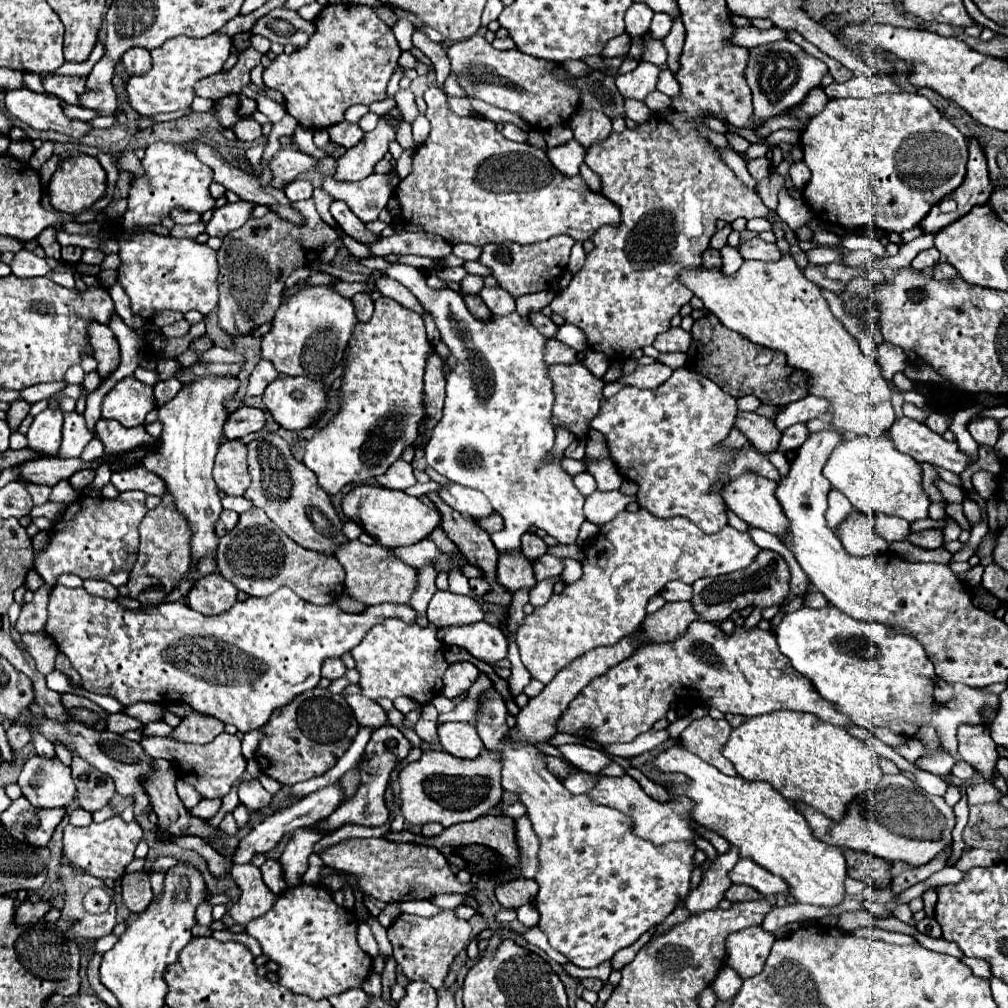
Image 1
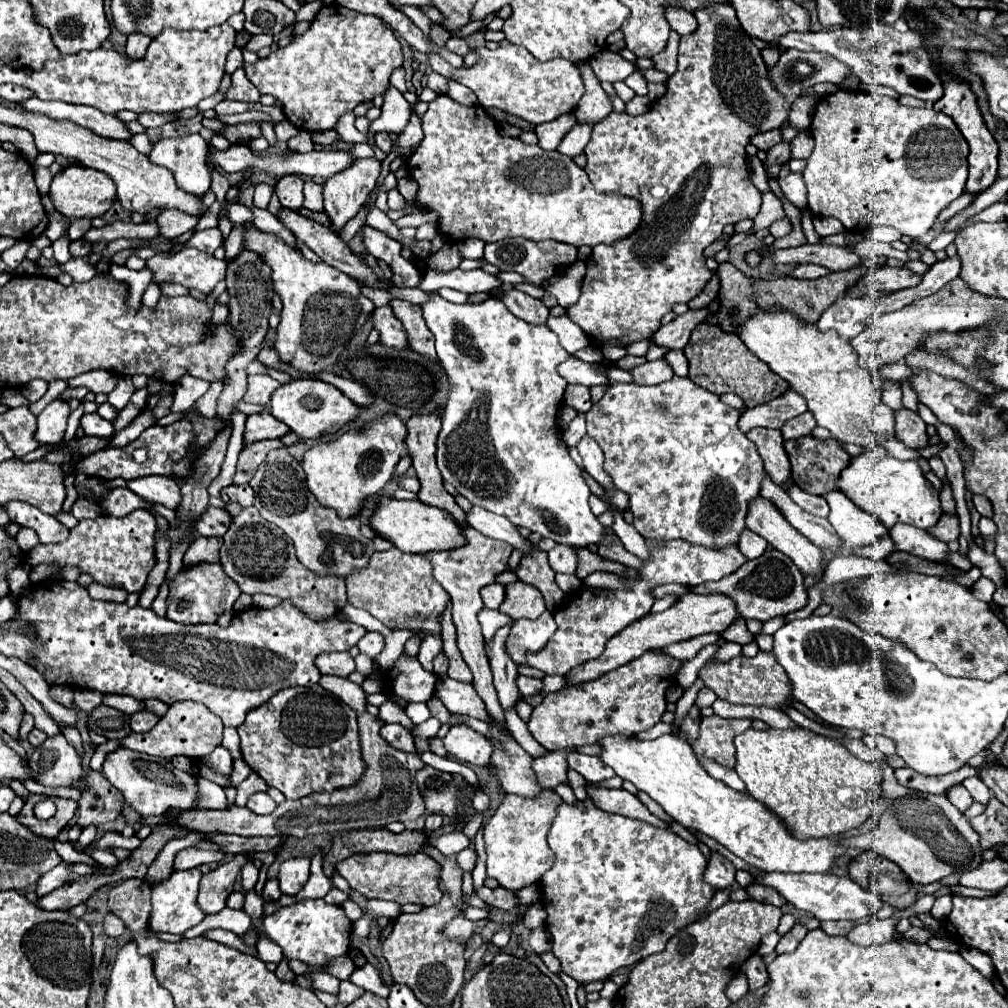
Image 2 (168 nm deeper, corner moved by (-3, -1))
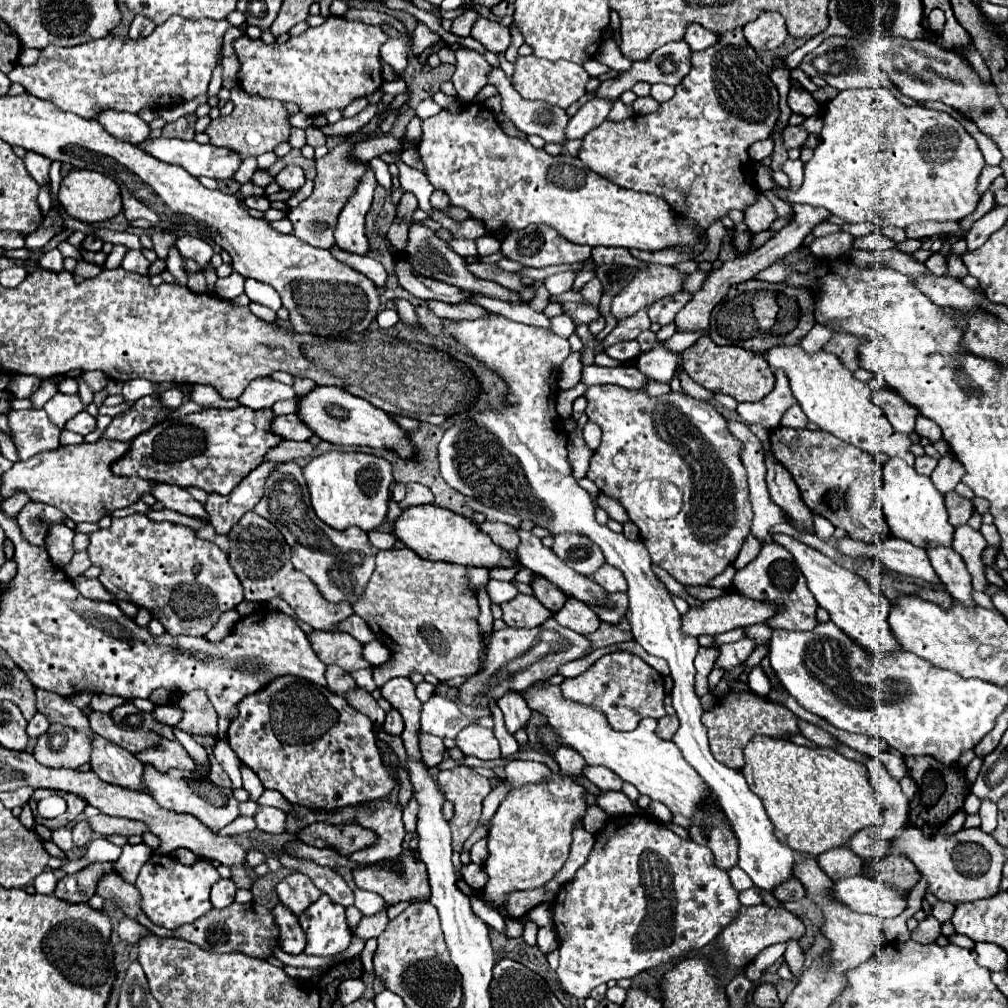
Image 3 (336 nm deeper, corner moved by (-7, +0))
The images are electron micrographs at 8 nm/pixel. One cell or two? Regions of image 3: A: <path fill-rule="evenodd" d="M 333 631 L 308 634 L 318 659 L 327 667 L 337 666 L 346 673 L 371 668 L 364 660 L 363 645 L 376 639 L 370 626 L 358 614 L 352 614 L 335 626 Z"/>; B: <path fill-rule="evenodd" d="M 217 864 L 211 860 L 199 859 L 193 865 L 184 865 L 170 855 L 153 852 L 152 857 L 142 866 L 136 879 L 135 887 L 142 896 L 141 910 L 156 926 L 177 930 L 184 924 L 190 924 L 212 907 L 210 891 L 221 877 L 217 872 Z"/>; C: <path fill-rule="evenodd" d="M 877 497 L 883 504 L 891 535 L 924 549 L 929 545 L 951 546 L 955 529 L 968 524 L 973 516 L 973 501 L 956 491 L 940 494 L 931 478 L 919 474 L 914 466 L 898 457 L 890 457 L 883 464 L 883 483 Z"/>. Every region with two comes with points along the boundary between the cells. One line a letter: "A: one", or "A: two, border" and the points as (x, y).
A: two, border (336, 630), (349, 633), (363, 644)
B: one
C: two, border (944, 495), (948, 521), (954, 529)

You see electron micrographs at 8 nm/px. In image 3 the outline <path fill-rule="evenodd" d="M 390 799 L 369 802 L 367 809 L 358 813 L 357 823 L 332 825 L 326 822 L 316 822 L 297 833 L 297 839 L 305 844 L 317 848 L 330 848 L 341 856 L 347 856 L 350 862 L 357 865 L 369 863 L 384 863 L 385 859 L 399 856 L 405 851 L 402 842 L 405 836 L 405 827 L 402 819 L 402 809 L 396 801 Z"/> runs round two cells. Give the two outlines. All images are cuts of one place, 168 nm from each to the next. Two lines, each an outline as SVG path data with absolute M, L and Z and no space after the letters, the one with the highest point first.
M391 800L369 802L369 807L358 813L357 823L374 831L378 840L368 848L351 854L350 862L357 865L384 863L385 859L399 856L405 852L402 848L405 838L403 810L396 801L392 801L393 804L388 801Z
M316 822L297 833L297 839L317 848L330 848L341 856L350 857L363 848L375 844L378 836L374 831L364 828L361 824L332 825Z

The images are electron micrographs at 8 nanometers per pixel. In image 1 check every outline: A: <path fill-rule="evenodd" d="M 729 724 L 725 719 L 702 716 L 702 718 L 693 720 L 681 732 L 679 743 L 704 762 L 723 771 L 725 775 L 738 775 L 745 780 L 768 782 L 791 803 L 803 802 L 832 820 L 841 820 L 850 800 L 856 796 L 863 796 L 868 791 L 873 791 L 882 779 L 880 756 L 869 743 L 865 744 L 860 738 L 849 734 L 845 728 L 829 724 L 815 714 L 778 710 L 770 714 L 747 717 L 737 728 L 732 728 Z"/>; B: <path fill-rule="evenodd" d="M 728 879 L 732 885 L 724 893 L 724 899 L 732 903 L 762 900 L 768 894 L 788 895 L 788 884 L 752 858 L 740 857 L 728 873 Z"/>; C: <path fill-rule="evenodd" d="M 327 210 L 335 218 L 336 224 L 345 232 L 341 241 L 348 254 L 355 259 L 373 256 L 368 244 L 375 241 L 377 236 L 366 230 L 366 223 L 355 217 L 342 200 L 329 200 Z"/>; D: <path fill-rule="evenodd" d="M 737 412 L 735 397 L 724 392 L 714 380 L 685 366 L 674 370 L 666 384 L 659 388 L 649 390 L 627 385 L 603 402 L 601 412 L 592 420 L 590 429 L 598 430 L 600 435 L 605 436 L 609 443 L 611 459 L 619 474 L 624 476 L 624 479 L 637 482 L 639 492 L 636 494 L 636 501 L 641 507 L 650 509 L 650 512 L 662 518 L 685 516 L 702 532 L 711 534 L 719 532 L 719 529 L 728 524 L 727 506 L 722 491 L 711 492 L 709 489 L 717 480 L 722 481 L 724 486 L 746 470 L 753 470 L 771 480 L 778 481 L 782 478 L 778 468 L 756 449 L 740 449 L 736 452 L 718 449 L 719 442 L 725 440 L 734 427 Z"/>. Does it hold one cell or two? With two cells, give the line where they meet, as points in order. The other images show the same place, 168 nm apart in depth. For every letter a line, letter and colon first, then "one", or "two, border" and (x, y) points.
A: two, border (732, 728), (721, 748), (721, 752), (733, 765), (737, 774)
B: two, border (732, 884), (750, 885), (764, 895)
C: two, border (345, 234), (356, 239), (367, 245)
D: one

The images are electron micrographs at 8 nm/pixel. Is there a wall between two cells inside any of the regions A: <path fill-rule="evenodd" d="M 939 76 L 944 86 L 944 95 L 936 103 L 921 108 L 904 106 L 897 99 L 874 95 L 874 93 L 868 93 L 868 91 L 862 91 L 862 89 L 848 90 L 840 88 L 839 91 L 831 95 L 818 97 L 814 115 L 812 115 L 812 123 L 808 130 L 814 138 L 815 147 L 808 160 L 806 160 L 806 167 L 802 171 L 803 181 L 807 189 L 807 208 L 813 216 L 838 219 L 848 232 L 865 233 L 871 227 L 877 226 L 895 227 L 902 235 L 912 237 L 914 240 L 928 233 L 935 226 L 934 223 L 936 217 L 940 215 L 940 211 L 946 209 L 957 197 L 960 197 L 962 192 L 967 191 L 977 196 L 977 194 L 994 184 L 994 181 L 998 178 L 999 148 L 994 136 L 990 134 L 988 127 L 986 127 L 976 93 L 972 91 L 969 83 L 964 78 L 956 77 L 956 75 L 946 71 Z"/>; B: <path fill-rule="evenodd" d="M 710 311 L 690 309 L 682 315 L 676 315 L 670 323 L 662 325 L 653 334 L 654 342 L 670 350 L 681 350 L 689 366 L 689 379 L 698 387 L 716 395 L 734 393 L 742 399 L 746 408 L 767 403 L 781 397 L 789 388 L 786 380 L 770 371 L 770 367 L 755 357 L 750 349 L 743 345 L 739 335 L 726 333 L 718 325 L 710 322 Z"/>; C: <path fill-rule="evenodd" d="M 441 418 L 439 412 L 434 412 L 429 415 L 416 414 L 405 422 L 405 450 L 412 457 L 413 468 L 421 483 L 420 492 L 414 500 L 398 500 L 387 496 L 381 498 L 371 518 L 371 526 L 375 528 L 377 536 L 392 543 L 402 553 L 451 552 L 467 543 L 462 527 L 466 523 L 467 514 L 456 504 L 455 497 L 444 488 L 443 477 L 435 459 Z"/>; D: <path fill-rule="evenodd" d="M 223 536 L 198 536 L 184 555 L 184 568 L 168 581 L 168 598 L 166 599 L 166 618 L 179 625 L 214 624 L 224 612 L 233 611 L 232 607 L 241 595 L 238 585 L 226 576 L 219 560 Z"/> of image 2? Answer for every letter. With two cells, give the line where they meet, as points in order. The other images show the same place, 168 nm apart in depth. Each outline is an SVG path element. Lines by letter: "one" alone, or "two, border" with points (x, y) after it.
A: two, border (932, 105), (934, 109), (943, 112), (953, 121), (968, 145), (965, 190)
B: two, border (709, 321), (703, 321), (691, 333), (686, 344), (680, 349)
C: two, border (416, 498), (432, 506), (443, 508), (461, 525)
D: two, border (218, 561), (201, 561), (185, 566)

